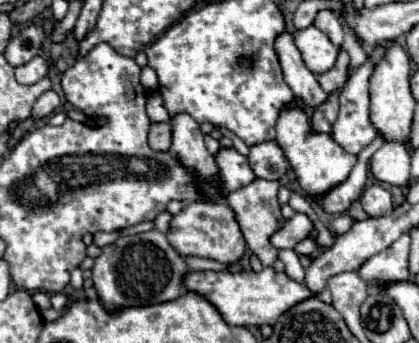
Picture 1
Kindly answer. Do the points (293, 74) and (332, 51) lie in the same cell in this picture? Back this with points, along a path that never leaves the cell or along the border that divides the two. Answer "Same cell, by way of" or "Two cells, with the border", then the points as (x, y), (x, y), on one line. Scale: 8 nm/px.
Two cells, with the border (293, 34), (296, 46), (302, 53), (304, 64), (312, 74), (317, 75)

